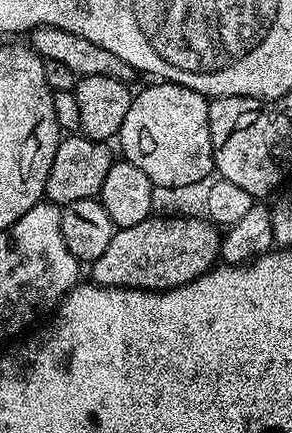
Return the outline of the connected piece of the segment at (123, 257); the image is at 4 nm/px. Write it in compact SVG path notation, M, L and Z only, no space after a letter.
M157 217L149 219L135 226L115 228L114 234L104 253L96 258L89 266L93 284L107 285L117 289L152 289L165 291L187 285L195 281L199 275L210 272L219 260L222 237L219 230L209 220L201 221L198 217Z

